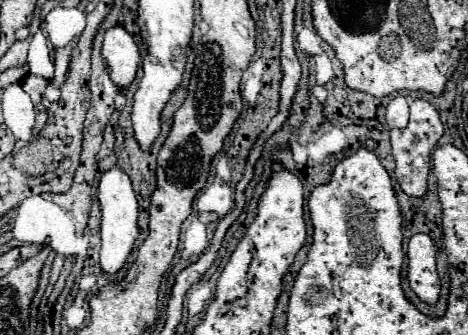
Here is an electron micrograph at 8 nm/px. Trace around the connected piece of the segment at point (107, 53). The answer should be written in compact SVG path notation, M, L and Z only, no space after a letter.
M114 26L104 34L102 58L112 82L118 88L128 88L136 78L138 66L142 62L138 44L122 26Z

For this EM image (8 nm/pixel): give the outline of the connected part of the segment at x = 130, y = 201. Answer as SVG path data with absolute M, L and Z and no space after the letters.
M112 168L112 170L104 172L102 178L100 178L100 186L98 186L98 202L100 202L100 208L102 208L100 268L106 274L116 274L124 266L128 254L132 252L134 240L138 238L138 224L136 224L136 220L138 220L138 200L136 200L136 194L132 190L130 178L118 168Z

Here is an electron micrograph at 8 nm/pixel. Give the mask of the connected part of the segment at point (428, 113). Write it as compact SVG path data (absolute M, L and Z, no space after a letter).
M414 100L410 102L410 124L404 130L392 130L390 138L392 138L392 154L396 160L396 178L400 188L410 194L410 196L424 196L426 194L426 178L428 178L428 170L430 170L430 156L432 156L432 148L436 148L438 140L444 134L444 126L440 120L438 110L426 102L426 100Z

